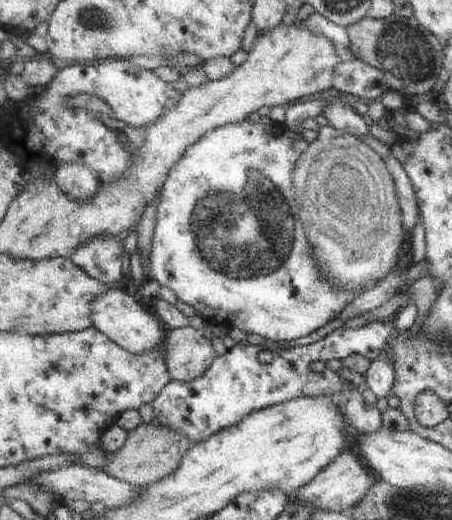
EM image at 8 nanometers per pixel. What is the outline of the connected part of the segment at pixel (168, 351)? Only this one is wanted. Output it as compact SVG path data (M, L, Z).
M194 327L170 329L164 355L171 380L189 383L204 377L217 354L210 340Z

